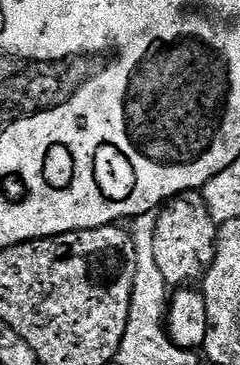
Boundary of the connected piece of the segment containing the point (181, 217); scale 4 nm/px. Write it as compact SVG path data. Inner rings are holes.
M203 193L178 194L163 203L155 229L155 262L170 288L184 288L203 279L204 273L214 264L218 224L206 208Z

